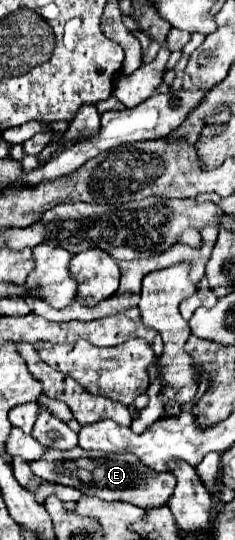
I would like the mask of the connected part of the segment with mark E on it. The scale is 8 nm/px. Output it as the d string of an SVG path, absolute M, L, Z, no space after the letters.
M80 447L70 451L46 449L38 461L30 463L30 469L44 481L68 485L86 495L98 495L104 501L128 501L142 509L150 509L150 505L166 505L176 485L176 479L170 473L154 473L152 469L146 469L146 465L142 465L134 455L84 451Z

